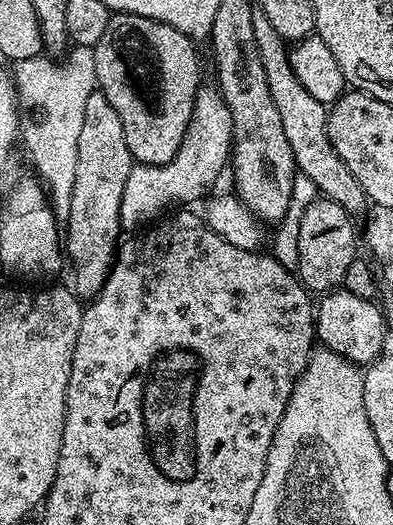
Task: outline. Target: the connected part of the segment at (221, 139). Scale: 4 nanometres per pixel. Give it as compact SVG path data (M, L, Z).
M201 84L195 95L194 110L191 112L183 142L179 145L178 155L168 164L137 164L130 171L130 179L126 179L126 191L122 191L121 226L125 230L139 230L141 226L157 220L168 210L181 206L178 205L180 203L192 203L206 194L209 196L210 189L229 164L233 147L233 116L226 107L224 97L217 86Z

